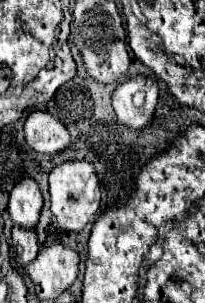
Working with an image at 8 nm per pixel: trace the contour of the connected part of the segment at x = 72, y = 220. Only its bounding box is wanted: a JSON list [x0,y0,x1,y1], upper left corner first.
[49,161,101,233]

